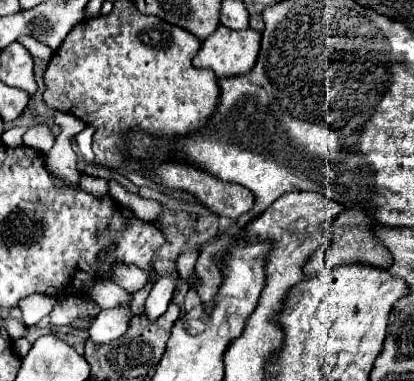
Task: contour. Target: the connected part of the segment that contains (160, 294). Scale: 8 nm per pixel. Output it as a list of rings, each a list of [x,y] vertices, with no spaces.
[[[174,271],[174,273],[158,273],[158,277],[154,279],[154,285],[152,285],[150,297],[146,301],[146,309],[144,309],[144,315],[150,321],[158,319],[166,311],[166,307],[168,307],[168,303],[172,299],[176,281],[178,281],[178,271]]]

